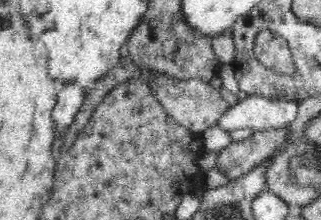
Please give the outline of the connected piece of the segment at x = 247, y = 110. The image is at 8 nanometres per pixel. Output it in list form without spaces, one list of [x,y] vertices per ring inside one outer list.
[[[261,94],[239,98],[236,105],[229,105],[225,113],[216,121],[223,131],[252,129],[261,131],[279,129],[290,125],[295,119],[297,105],[291,101],[264,98]]]

